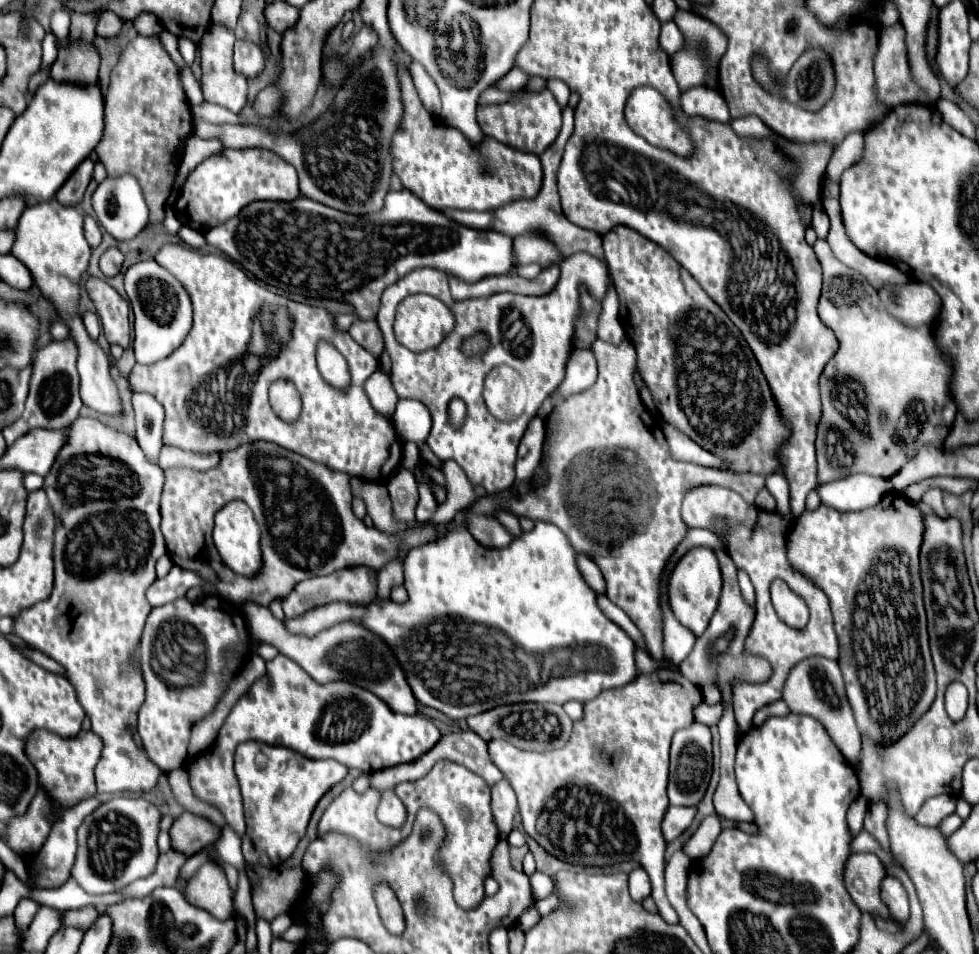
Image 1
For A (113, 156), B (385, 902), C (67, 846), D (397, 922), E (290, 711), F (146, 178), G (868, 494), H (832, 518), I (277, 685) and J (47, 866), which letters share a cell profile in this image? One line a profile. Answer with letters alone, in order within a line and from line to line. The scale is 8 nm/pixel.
A F
B D
C J
E I
G
H

